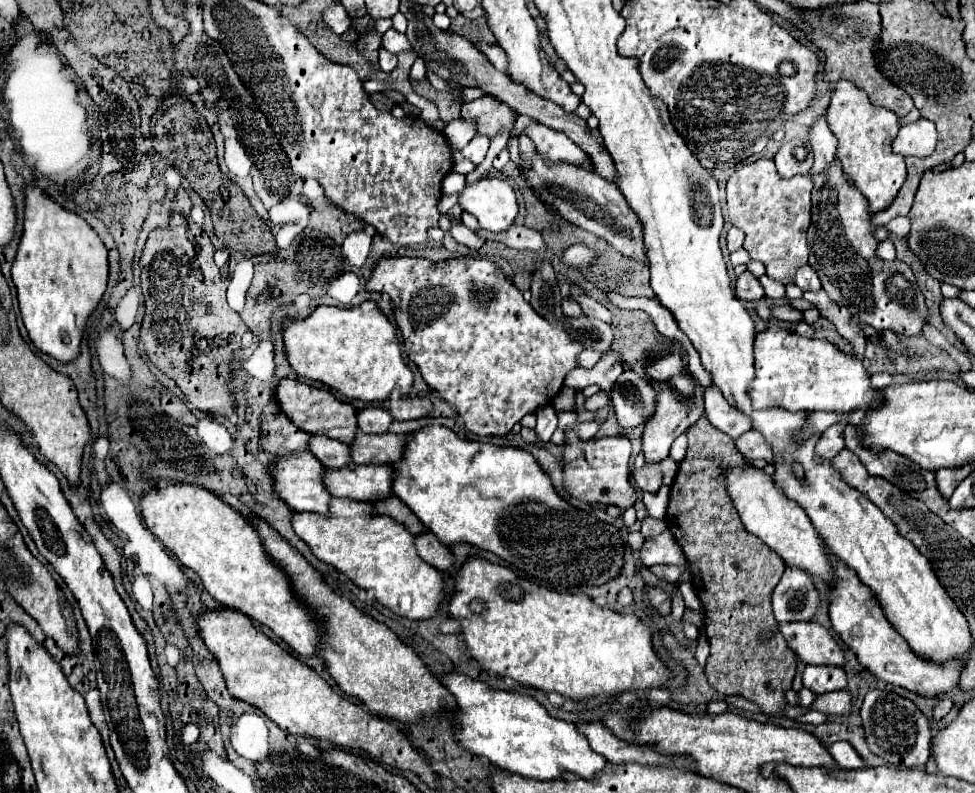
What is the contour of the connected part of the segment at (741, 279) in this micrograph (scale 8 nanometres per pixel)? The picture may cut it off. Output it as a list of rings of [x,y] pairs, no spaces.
[[[743,271],[743,273],[737,277],[735,293],[737,293],[739,299],[745,299],[745,301],[759,301],[759,299],[765,297],[759,279],[753,277],[749,271]]]

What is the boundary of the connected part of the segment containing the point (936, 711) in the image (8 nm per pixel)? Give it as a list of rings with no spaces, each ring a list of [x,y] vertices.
[[[947,697],[939,699],[937,705],[933,707],[933,721],[935,721],[935,723],[941,721],[941,719],[951,711],[951,707],[953,707],[953,701],[951,701],[951,699],[947,699]]]

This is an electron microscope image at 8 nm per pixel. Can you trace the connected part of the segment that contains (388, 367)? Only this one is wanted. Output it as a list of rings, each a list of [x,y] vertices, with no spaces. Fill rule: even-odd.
[[[365,301],[351,309],[319,305],[305,319],[285,317],[281,321],[281,327],[283,327],[283,345],[287,361],[299,375],[325,383],[345,399],[359,399],[363,403],[383,403],[393,389],[399,389],[405,397],[409,395],[413,377],[411,369],[405,365],[401,357],[401,347],[395,337],[395,327],[387,321],[387,317],[379,311],[379,307],[373,301]]]

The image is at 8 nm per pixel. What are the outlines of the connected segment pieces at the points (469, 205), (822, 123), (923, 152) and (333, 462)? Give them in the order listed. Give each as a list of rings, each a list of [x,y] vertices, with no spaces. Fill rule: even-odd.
[[[451,171],[442,181],[442,194],[458,194],[458,204],[461,205],[461,209],[471,213],[481,223],[481,227],[487,229],[487,231],[495,231],[495,233],[503,231],[515,221],[515,217],[517,217],[517,197],[515,197],[515,191],[511,189],[511,185],[507,181],[497,179],[497,177],[483,177],[475,183],[465,181],[465,175]]]
[[[823,115],[817,117],[817,121],[809,127],[809,143],[815,153],[815,163],[809,175],[815,175],[829,167],[831,159],[835,159],[835,147],[837,147],[837,139],[831,133]]]
[[[923,117],[915,123],[901,125],[897,137],[893,139],[893,151],[903,157],[909,157],[909,155],[927,157],[935,151],[935,145],[937,145],[935,123]]]
[[[313,435],[309,439],[309,451],[327,467],[343,467],[351,463],[347,445],[325,435]]]

